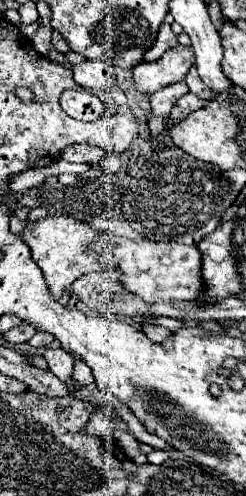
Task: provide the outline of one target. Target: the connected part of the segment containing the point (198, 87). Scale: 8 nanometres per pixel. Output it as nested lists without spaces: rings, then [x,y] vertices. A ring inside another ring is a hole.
[[[192,66],[190,68],[190,72],[186,74],[186,78],[184,78],[184,82],[188,84],[188,88],[190,88],[190,92],[194,92],[194,94],[198,94],[202,100],[210,100],[210,98],[214,98],[214,92],[200,80],[200,76],[198,76],[198,72],[196,72],[196,68]]]

